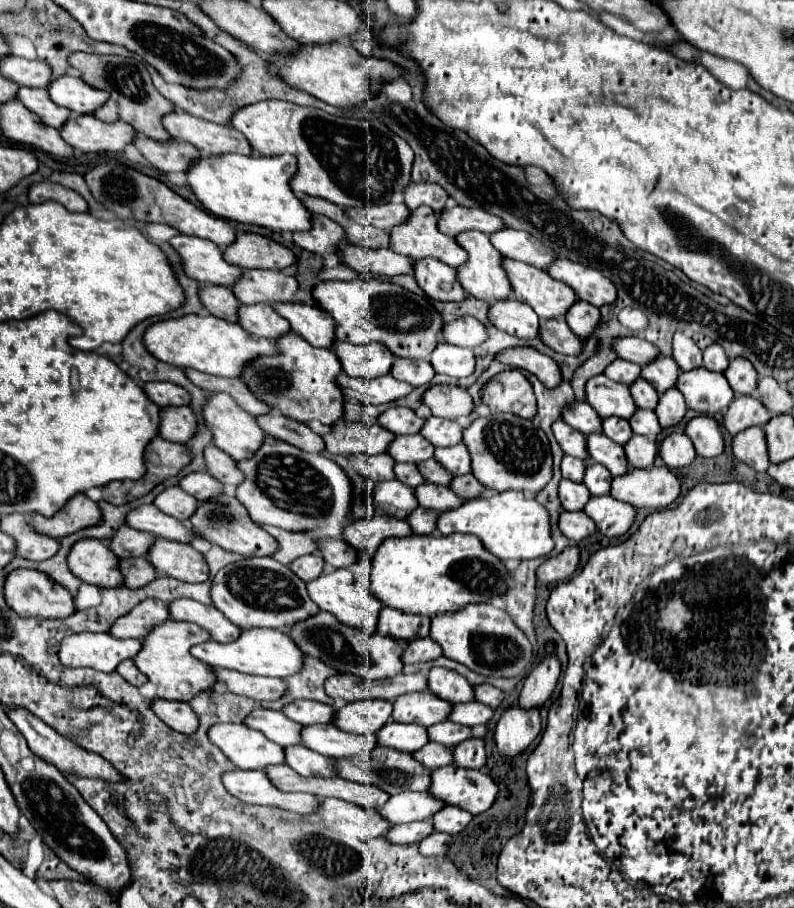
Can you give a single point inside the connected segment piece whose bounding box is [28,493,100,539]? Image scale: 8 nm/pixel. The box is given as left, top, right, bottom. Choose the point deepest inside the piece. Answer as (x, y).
(79, 512)

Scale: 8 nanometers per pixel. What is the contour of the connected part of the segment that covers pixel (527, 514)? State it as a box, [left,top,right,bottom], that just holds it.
[436,491,554,559]

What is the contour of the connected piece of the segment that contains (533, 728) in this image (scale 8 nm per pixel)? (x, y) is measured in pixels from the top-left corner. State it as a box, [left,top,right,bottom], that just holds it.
[494,703,540,757]

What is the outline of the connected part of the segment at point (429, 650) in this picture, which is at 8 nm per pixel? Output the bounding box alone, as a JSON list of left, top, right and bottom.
[400,637,442,663]

